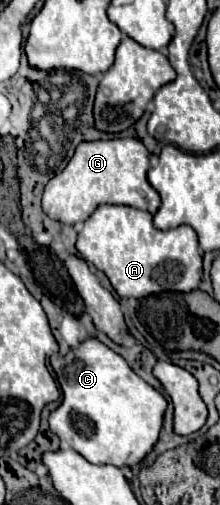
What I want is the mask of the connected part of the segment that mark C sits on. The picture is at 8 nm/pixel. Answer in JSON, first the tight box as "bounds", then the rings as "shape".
{"bounds":[50,338,168,468],"shape":[[[88,338],[84,344],[80,344],[78,350],[70,352],[64,358],[54,356],[50,364],[62,388],[62,402],[50,414],[50,430],[92,464],[112,464],[118,468],[122,466],[132,468],[144,462],[146,456],[156,446],[164,424],[164,412],[168,408],[164,396],[158,390],[154,390],[148,382],[144,382],[138,374],[134,374],[122,356],[118,356],[114,350],[110,350],[108,346],[94,338]]]}

